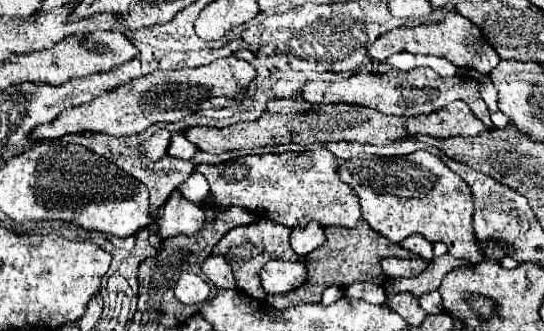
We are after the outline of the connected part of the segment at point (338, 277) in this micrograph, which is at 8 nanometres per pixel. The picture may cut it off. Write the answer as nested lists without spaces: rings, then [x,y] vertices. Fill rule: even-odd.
[[[360,219],[356,227],[326,227],[326,243],[312,251],[304,261],[308,267],[308,281],[296,289],[290,291],[288,295],[268,295],[266,303],[276,307],[276,309],[286,309],[286,307],[296,307],[296,305],[308,305],[308,303],[320,303],[322,291],[330,285],[346,287],[354,281],[372,281],[376,285],[384,285],[386,275],[382,273],[380,261],[386,257],[412,257],[412,251],[406,251],[398,243],[392,243],[384,239],[382,235],[376,235],[376,231],[370,229],[370,225]]]

